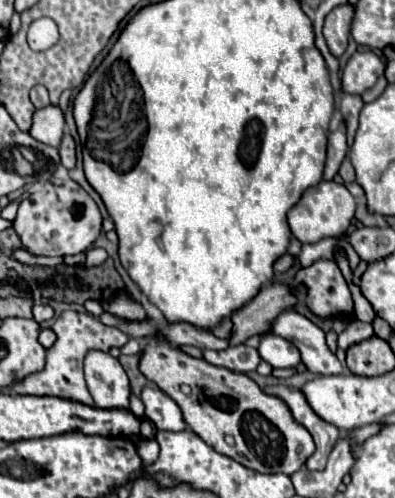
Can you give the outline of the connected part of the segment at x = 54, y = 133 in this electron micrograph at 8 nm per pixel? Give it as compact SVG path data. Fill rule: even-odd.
M49 104L45 108L35 110L29 134L39 142L57 148L61 142L61 136L63 136L63 128L65 128L63 110L55 104Z

